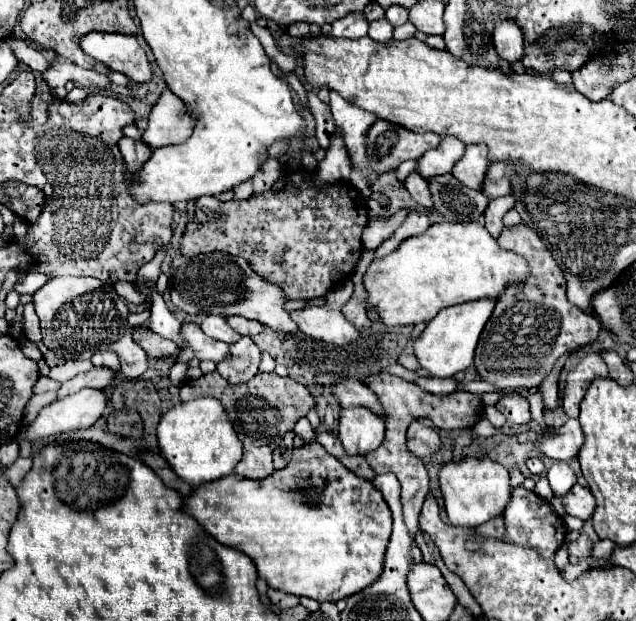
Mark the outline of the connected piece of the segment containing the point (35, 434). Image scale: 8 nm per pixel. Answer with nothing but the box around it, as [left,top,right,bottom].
[19,389,109,441]

